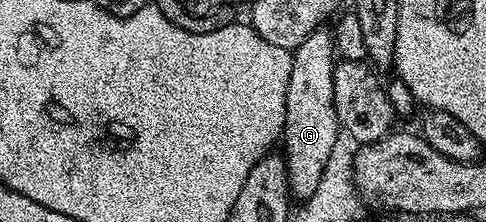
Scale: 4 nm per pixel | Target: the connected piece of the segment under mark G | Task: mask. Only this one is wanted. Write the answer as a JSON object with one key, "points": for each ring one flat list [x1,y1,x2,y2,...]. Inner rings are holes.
{"points":[[328,27,316,28,297,48,292,49,291,78,287,82,285,99,285,126,283,129,283,157,289,176,289,191,298,201,304,202,315,193,323,177,327,160,334,149,341,124,335,114,335,82,333,66,335,49,333,33]]}

